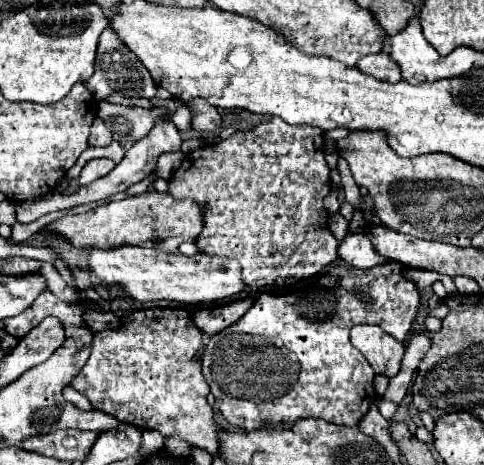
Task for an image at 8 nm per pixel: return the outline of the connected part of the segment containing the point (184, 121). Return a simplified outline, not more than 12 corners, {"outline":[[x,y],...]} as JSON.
{"outline":[[180,107],[171,119],[180,131],[191,129],[191,112]]}

